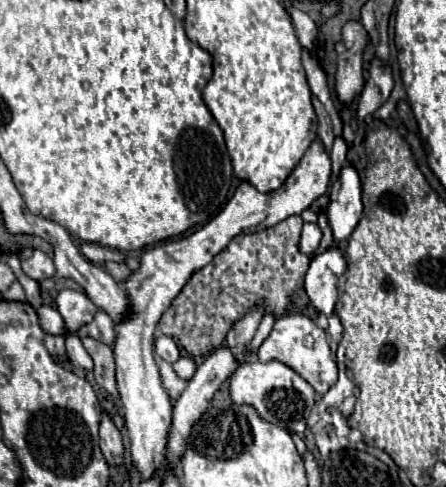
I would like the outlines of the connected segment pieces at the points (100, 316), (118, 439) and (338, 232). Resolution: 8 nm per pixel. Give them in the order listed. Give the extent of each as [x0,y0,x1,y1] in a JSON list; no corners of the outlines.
[[86,311,116,345],[100,411,124,467],[326,165,363,243]]

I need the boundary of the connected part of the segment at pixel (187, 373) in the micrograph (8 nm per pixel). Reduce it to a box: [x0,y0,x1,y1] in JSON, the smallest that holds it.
[174,357,196,379]

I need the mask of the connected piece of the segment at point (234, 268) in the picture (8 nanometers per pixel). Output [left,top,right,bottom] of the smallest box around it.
[158,215,310,357]

